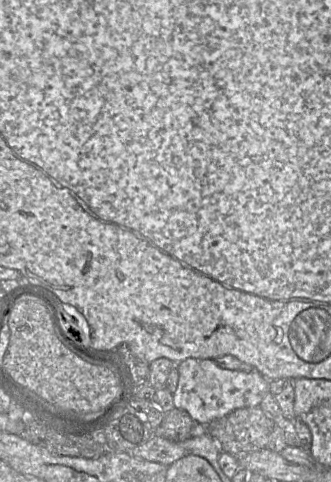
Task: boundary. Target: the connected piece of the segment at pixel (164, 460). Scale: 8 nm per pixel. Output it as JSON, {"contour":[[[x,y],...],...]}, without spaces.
{"contour":[[[156,435],[143,445],[127,453],[137,459],[156,462],[165,466],[171,465],[188,454],[180,444],[169,441],[161,435]]]}

